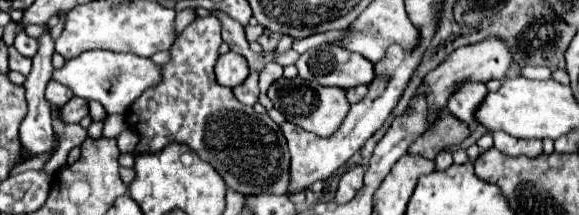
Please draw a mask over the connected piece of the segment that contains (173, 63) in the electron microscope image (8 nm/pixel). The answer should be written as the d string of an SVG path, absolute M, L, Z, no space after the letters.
M216 16L196 18L184 28L170 48L172 60L162 66L164 80L148 88L126 112L128 126L142 138L136 154L180 142L210 162L226 186L240 194L286 194L290 156L282 130L268 114L256 114L252 106L240 104L230 88L216 82L214 64L220 56L220 44L220 20Z

